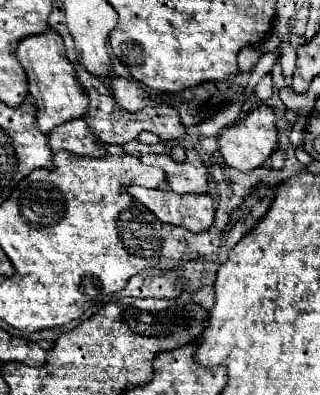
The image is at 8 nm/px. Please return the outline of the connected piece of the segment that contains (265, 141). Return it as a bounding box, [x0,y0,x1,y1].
[219,106,277,172]

